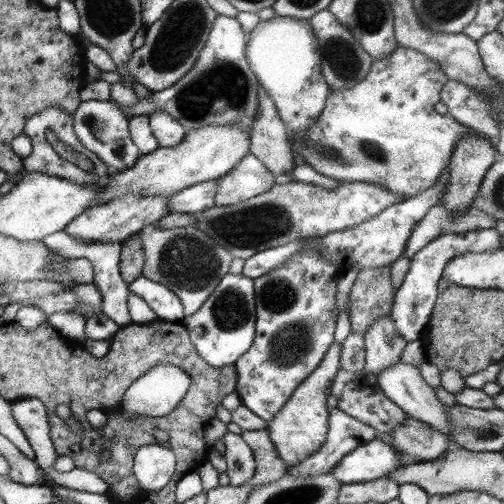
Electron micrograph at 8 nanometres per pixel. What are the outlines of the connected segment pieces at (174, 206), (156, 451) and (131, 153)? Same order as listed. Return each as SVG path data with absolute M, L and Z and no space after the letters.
M217 179L193 184L168 196L167 212L197 213L213 206Z
M165 445L139 447L132 460L132 470L139 488L147 495L159 494L172 479L176 469L174 452Z
M96 99L80 101L72 117L73 133L79 143L93 152L111 172L128 169L136 163L140 153L130 138L127 117L115 103Z

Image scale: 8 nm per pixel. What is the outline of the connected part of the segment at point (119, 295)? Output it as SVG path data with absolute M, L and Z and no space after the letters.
M61 229L53 234L43 237L41 240L49 251L59 253L61 257L69 259L84 258L92 264L93 278L92 282L101 295L101 311L109 320L113 321L118 327L131 324L131 319L127 308L128 284L121 279L119 274L119 252L121 252L120 243L107 243L107 241L83 241L73 239L71 235Z

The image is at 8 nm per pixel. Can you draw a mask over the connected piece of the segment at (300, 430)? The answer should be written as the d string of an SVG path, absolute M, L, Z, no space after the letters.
M331 343L317 368L302 380L283 407L266 424L272 446L277 451L277 457L281 458L287 467L296 465L311 456L326 440L328 430L326 399L330 395L332 380L340 370L339 352L341 352L341 345Z

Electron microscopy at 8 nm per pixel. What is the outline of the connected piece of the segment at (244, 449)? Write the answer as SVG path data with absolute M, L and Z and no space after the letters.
M225 432L222 437L224 445L223 458L226 462L227 478L229 478L229 487L237 487L251 480L255 472L255 459L251 454L251 449L241 439L240 435Z

